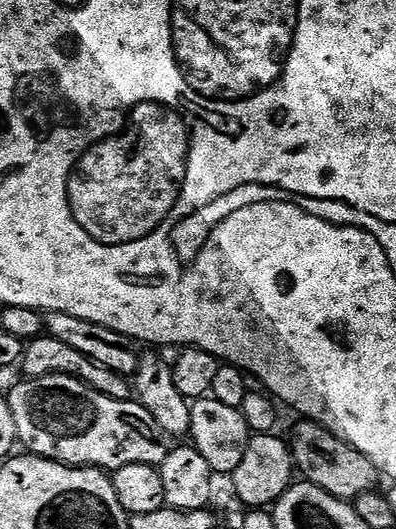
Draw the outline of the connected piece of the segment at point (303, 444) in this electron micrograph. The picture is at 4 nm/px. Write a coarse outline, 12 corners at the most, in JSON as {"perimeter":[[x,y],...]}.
{"perimeter":[[318,422],[288,438],[297,473],[337,498],[379,484],[378,469]]}

